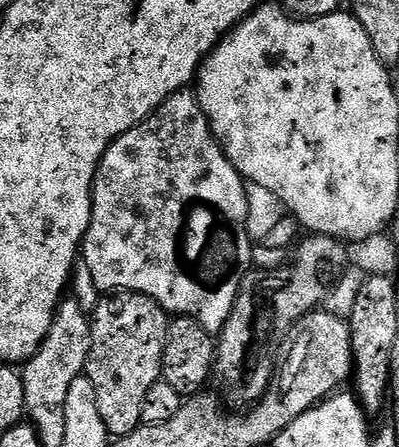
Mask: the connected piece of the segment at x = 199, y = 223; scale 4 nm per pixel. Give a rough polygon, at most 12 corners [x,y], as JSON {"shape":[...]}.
{"shape":[[194,92],[95,172],[82,264],[218,335],[247,202]]}

